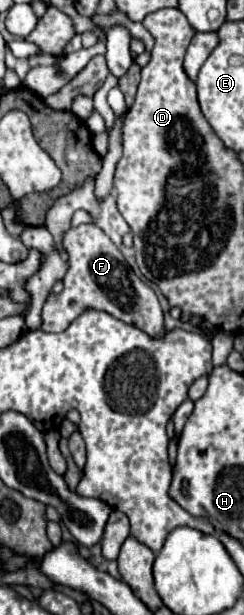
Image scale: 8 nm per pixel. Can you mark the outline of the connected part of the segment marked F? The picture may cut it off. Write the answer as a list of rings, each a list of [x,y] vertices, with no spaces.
[[[79,225],[69,229],[63,237],[63,247],[69,255],[69,271],[65,277],[65,289],[61,293],[51,293],[41,311],[41,329],[43,331],[65,331],[75,317],[85,309],[107,311],[109,315],[133,323],[145,333],[157,337],[165,331],[163,311],[157,301],[157,295],[147,285],[131,285],[127,275],[127,261],[113,241],[95,225]]]

